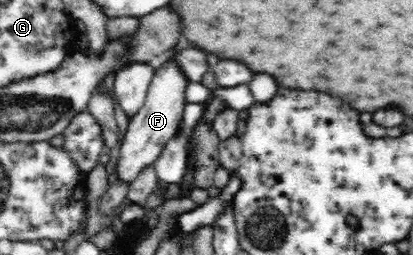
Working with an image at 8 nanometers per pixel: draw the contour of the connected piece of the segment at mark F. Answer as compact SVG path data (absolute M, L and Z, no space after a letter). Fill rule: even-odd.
M173 55L161 66L154 69L153 78L148 86L145 104L130 118L128 130L125 132L119 151L115 151L118 180L133 182L137 174L159 158L169 140L179 132L183 120L184 108L188 103L185 99L185 90L190 83L184 72L180 70Z

